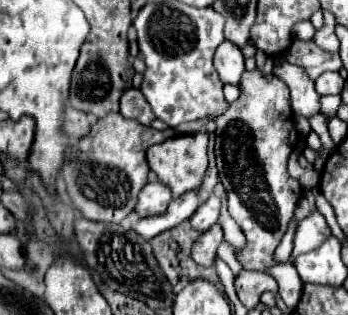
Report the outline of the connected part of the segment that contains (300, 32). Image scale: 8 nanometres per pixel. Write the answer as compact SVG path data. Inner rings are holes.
M301 21L293 27L293 37L295 39L309 41L309 39L313 39L313 35L315 35L315 27L311 25L311 21Z

